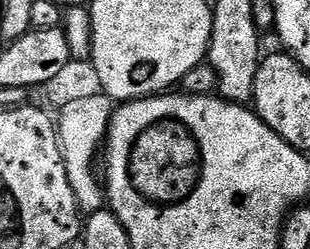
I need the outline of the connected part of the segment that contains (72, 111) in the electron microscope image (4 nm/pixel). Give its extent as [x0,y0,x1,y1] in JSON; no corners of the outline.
[56,92,116,215]

